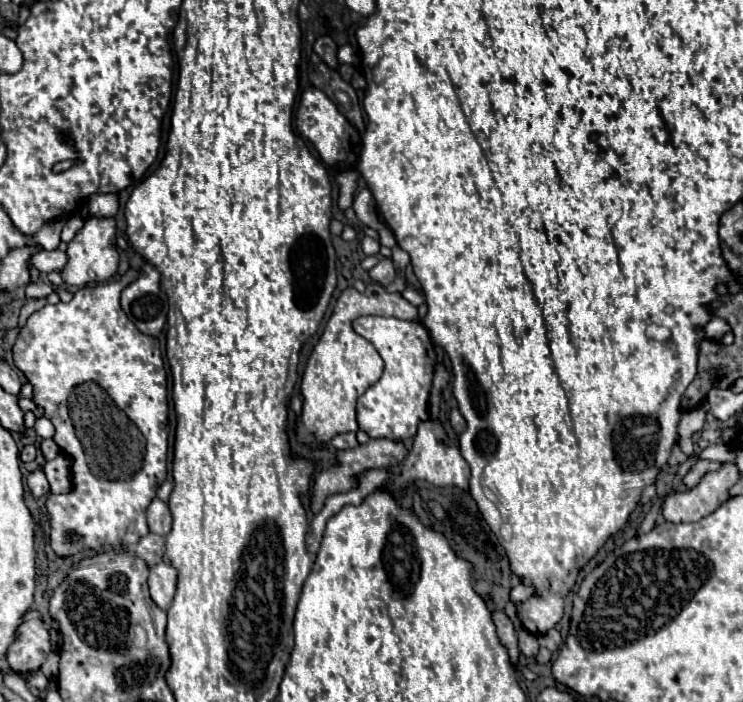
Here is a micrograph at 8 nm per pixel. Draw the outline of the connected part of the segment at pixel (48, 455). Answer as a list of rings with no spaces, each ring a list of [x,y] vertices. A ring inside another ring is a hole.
[[[43,439],[39,449],[41,449],[41,453],[43,453],[43,457],[47,461],[51,461],[51,459],[55,459],[59,455],[59,447],[57,447],[57,443],[53,439]]]

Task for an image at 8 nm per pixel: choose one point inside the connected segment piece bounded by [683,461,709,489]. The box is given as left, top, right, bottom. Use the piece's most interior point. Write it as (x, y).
(699, 469)

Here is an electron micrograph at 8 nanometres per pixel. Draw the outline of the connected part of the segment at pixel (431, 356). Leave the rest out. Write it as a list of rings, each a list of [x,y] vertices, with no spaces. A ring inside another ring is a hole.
[[[359,317],[353,321],[353,329],[369,339],[385,361],[381,379],[357,399],[359,429],[371,439],[385,437],[401,441],[415,437],[419,423],[427,419],[429,389],[435,367],[435,351],[429,331],[421,321],[401,321],[395,317]]]

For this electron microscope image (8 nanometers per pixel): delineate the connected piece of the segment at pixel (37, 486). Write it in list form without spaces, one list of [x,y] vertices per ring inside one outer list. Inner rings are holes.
[[[41,469],[29,473],[27,485],[29,485],[33,497],[43,497],[43,495],[49,493],[49,483],[47,483],[47,477],[45,477],[45,473]]]

